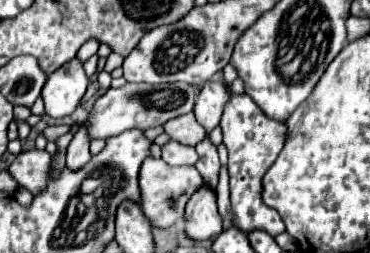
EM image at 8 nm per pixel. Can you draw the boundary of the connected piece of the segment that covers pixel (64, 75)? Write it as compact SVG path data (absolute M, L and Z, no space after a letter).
M78 59L50 73L42 89L46 115L50 117L70 115L78 107L86 87L88 87L88 75L84 73L84 67Z

